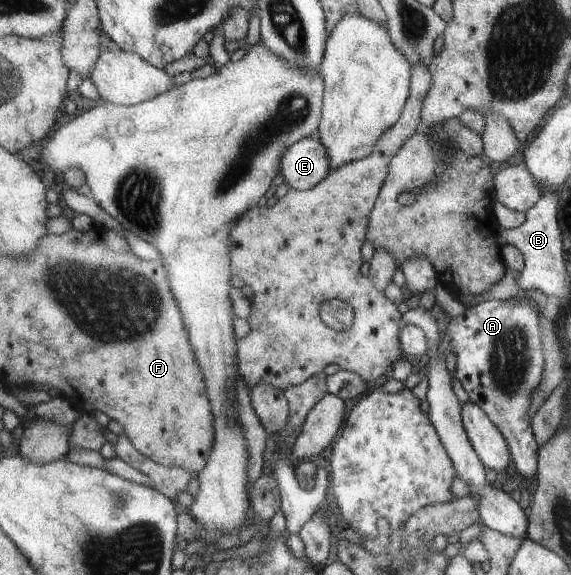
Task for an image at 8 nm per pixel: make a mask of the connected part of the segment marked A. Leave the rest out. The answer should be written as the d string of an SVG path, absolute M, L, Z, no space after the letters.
M525 292L510 299L485 300L466 307L459 315L449 317L444 332L450 338L447 344L449 352L455 356L455 368L452 375L461 383L469 401L485 413L485 417L503 437L517 475L531 483L534 483L536 475L536 449L538 447L533 439L530 420L526 412L529 409L531 393L539 385L543 373L539 326L541 307L539 305L542 306L541 300L536 294Z

